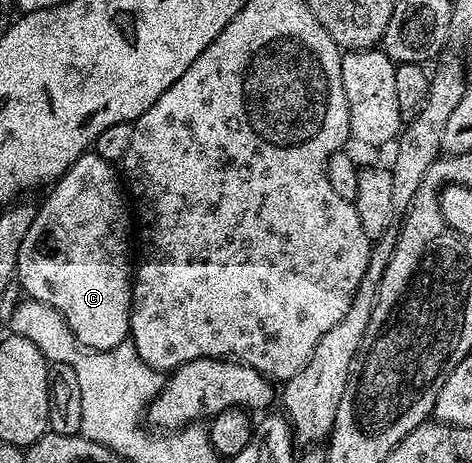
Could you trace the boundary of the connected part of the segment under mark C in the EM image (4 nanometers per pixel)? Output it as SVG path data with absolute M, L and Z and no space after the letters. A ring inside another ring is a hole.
M95 151L83 153L73 165L64 172L59 181L55 182L47 190L48 198L39 202L34 223L30 223L30 231L26 231L26 239L22 239L22 251L18 251L18 267L16 268L16 279L20 281L23 292L33 301L41 301L54 311L58 311L66 319L70 331L76 337L77 345L89 350L113 349L122 342L129 340L128 324L132 314L132 282L134 280L133 262L128 262L128 221L130 225L130 205L126 200L125 190L122 188L118 169L113 162L99 157Z

